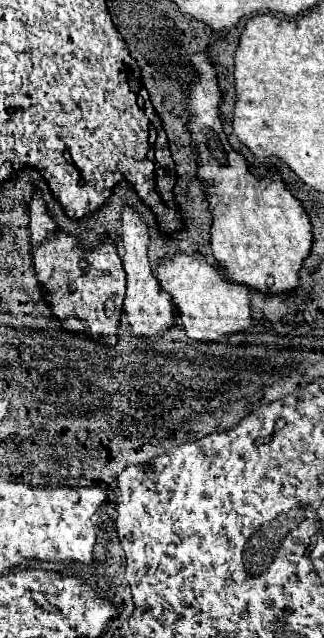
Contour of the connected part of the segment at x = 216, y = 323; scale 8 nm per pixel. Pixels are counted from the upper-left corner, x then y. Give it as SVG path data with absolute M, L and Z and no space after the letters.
M179 253L171 261L161 263L157 273L159 285L171 295L171 303L175 305L189 339L203 343L221 343L227 335L245 333L251 329L253 317L249 309L249 289L227 283L221 271L209 265L203 255Z

